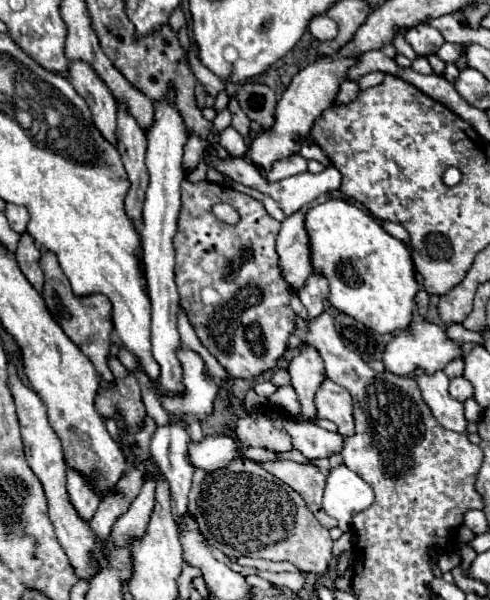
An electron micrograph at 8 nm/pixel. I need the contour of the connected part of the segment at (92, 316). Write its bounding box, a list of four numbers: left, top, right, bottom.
[40,250,114,382]

